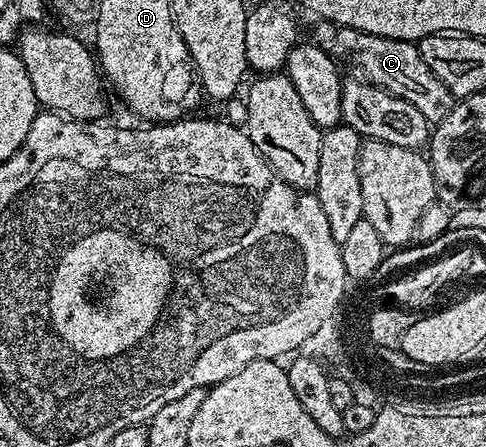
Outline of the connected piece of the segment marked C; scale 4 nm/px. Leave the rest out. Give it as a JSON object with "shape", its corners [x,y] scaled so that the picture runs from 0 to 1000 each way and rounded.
{"shape":[[[652,47],[650,101],[689,130],[693,141],[718,139],[733,154],[730,172],[743,183],[757,183],[763,192],[786,197],[860,242],[868,260],[877,260],[883,277],[895,277],[916,264],[930,246],[934,221],[926,197],[885,161],[877,134],[868,134],[864,105],[854,94],[811,89],[755,76],[718,58],[691,58],[683,49]]]}

